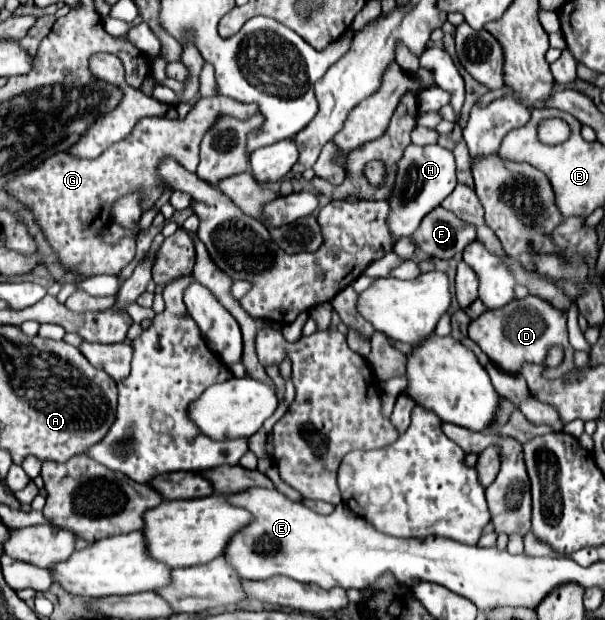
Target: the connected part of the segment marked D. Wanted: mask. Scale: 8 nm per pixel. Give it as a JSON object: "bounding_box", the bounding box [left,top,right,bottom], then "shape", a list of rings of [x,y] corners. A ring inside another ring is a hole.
{"bounding_box":[468,295,574,379],"shape":[[[528,295],[524,299],[512,299],[510,305],[504,305],[502,309],[482,313],[476,321],[470,323],[468,335],[490,357],[490,361],[498,365],[498,369],[504,369],[504,373],[510,375],[518,375],[524,363],[542,363],[548,353],[548,347],[554,343],[560,343],[564,347],[564,361],[556,369],[546,367],[542,375],[546,379],[560,379],[574,367],[574,349],[568,343],[566,315],[534,295]]]}

